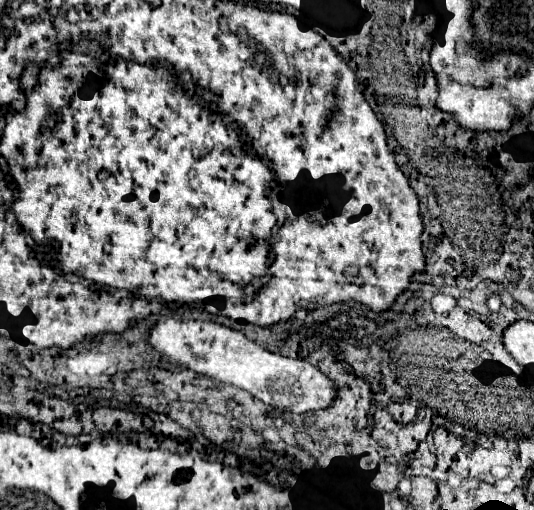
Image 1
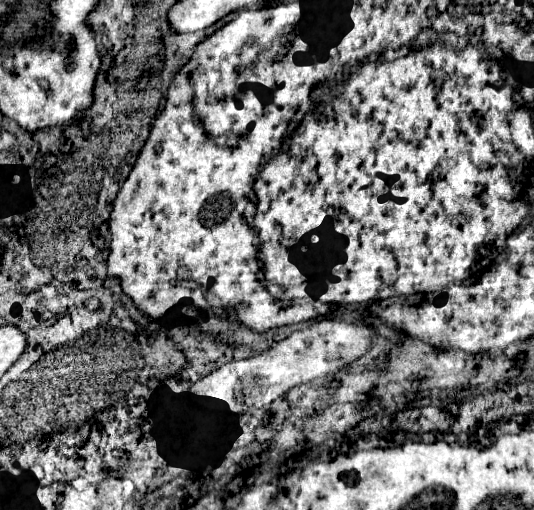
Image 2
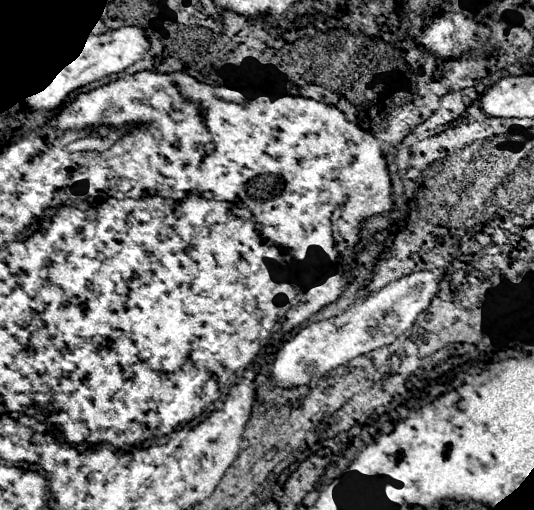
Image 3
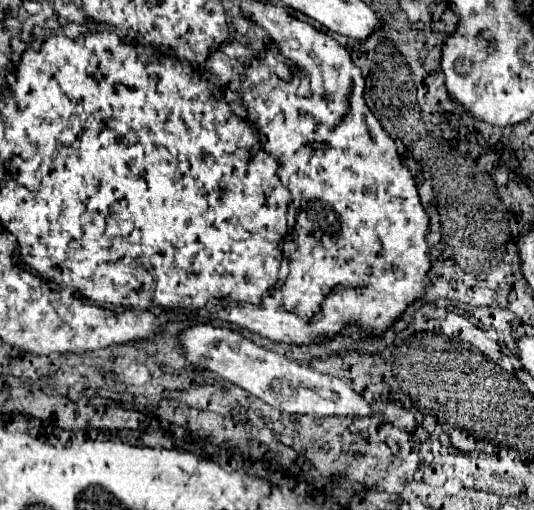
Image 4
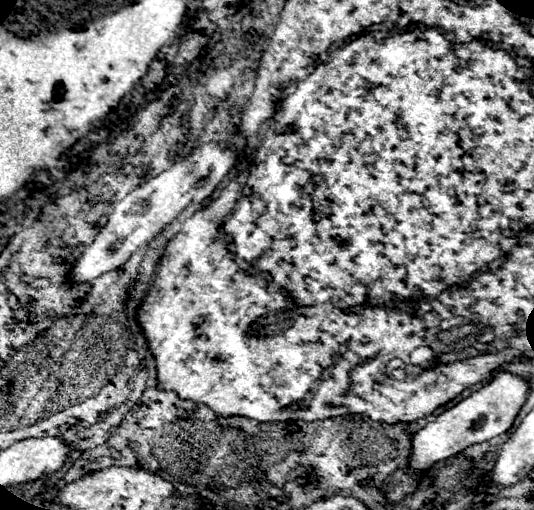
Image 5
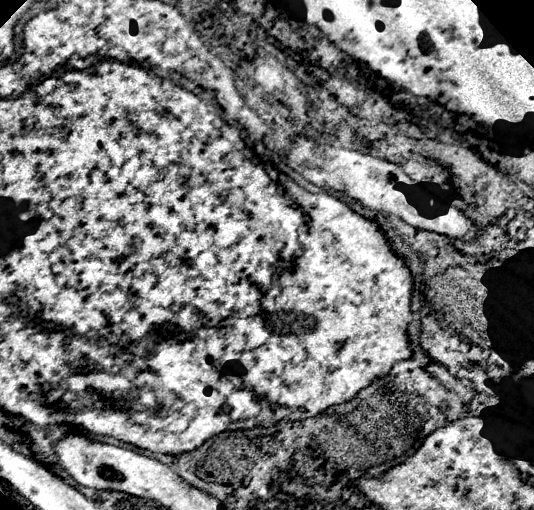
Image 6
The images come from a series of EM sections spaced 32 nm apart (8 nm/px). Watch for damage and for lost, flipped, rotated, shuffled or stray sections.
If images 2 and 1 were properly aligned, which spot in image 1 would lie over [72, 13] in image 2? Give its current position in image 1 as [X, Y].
[461, 13]

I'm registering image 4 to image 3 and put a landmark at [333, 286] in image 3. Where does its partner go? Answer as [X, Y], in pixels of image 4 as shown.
[282, 327]

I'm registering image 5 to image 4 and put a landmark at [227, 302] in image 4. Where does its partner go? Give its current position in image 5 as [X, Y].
[243, 198]

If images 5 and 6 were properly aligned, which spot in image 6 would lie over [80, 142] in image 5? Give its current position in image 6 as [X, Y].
[418, 98]

